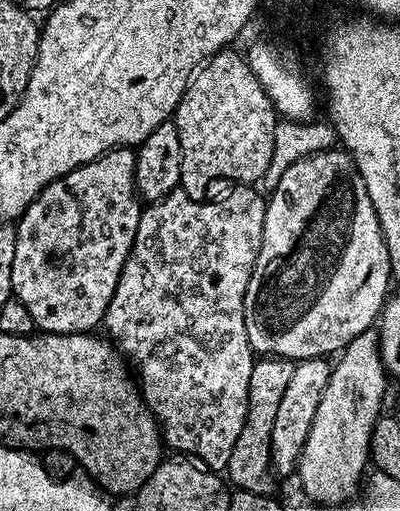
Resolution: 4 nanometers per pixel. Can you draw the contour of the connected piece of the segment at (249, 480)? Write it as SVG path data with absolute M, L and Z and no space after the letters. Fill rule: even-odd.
M261 357L253 364L247 413L243 429L239 429L239 438L235 440L235 449L231 449L231 461L227 468L228 482L237 491L250 491L256 495L274 494L275 472L271 461L271 428L275 425L279 400L291 382L294 366L294 360L276 357Z

